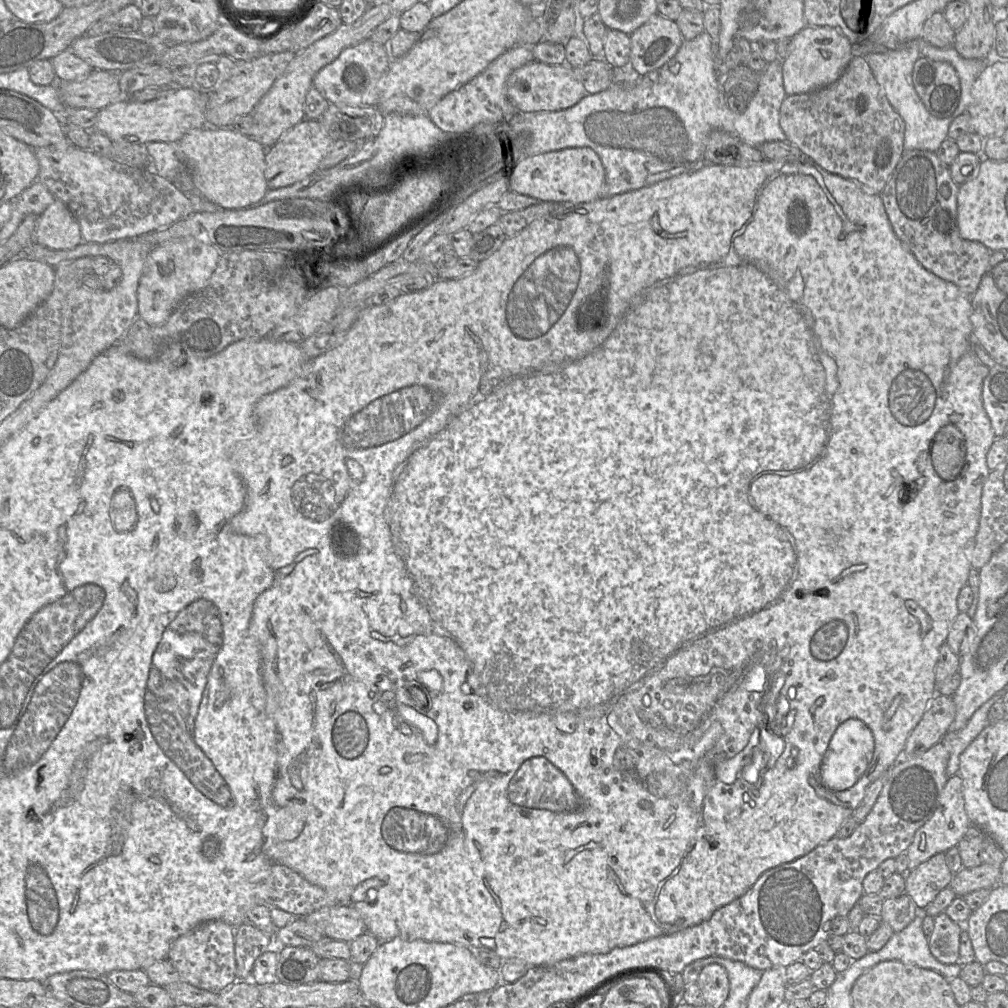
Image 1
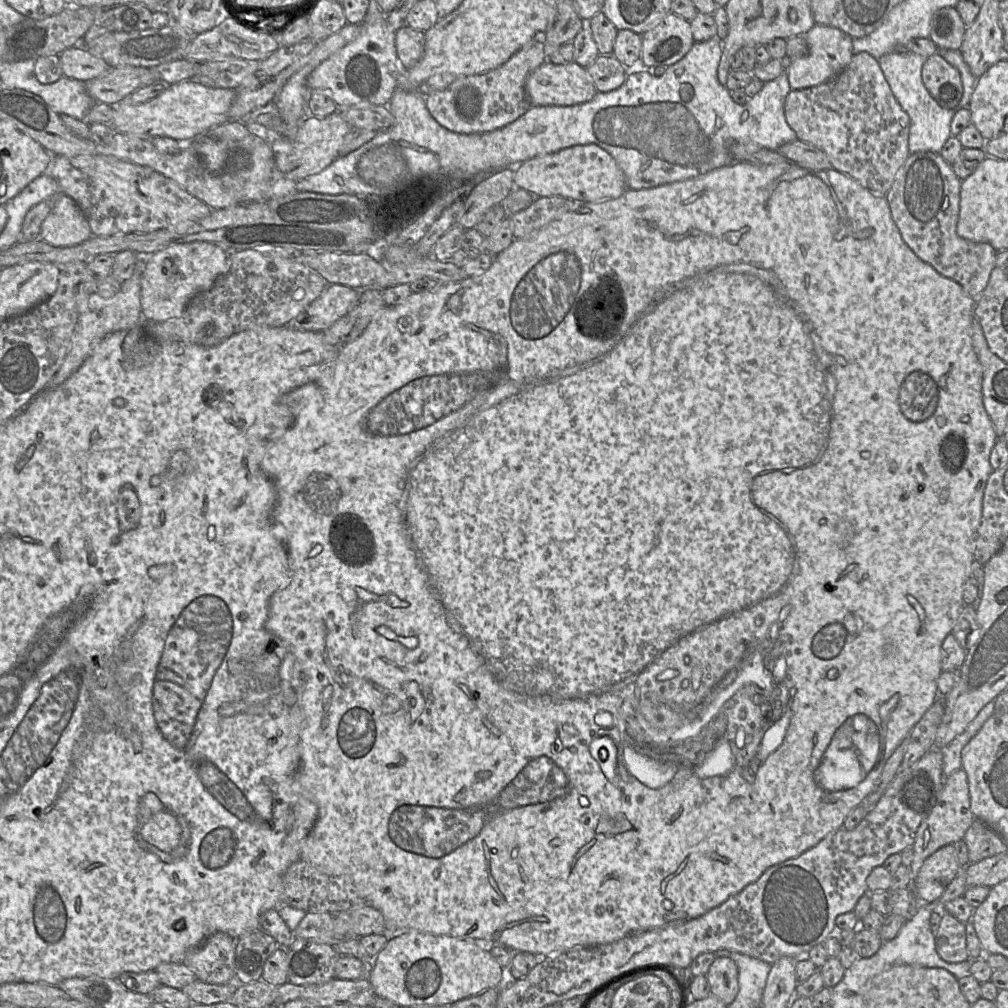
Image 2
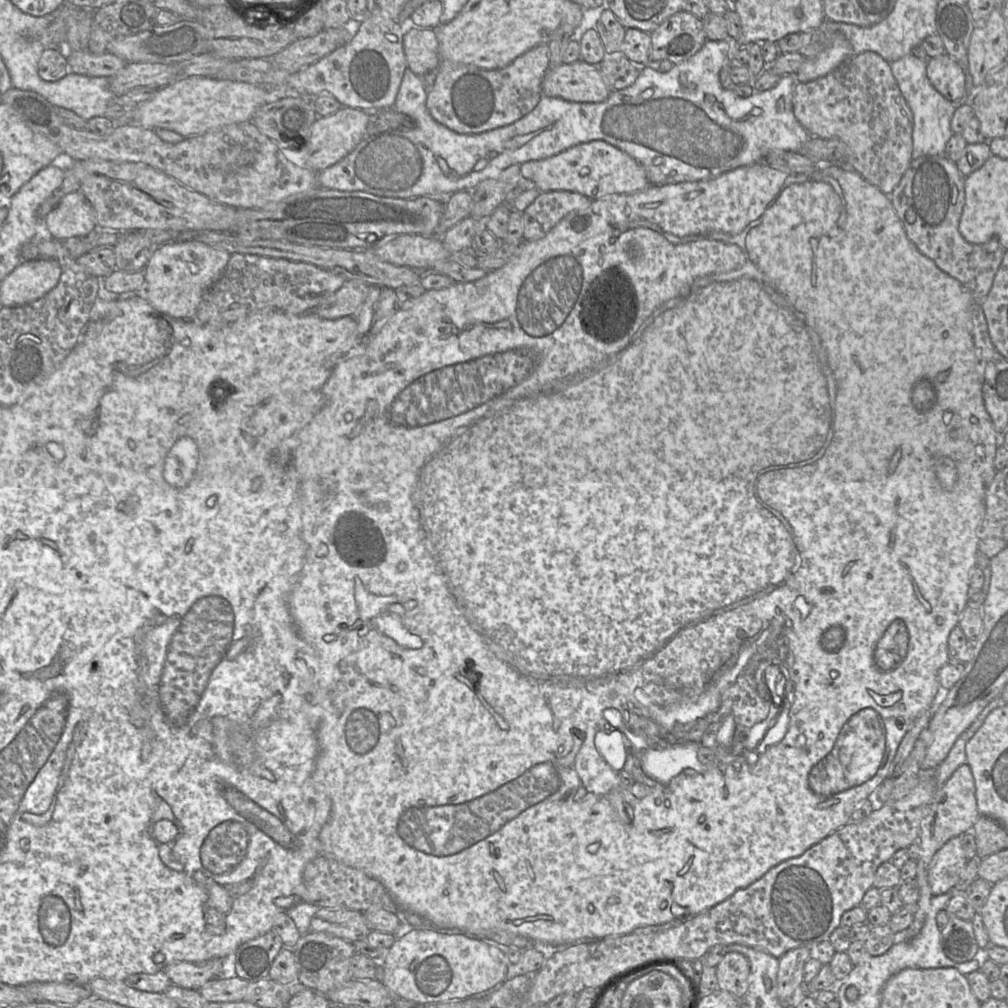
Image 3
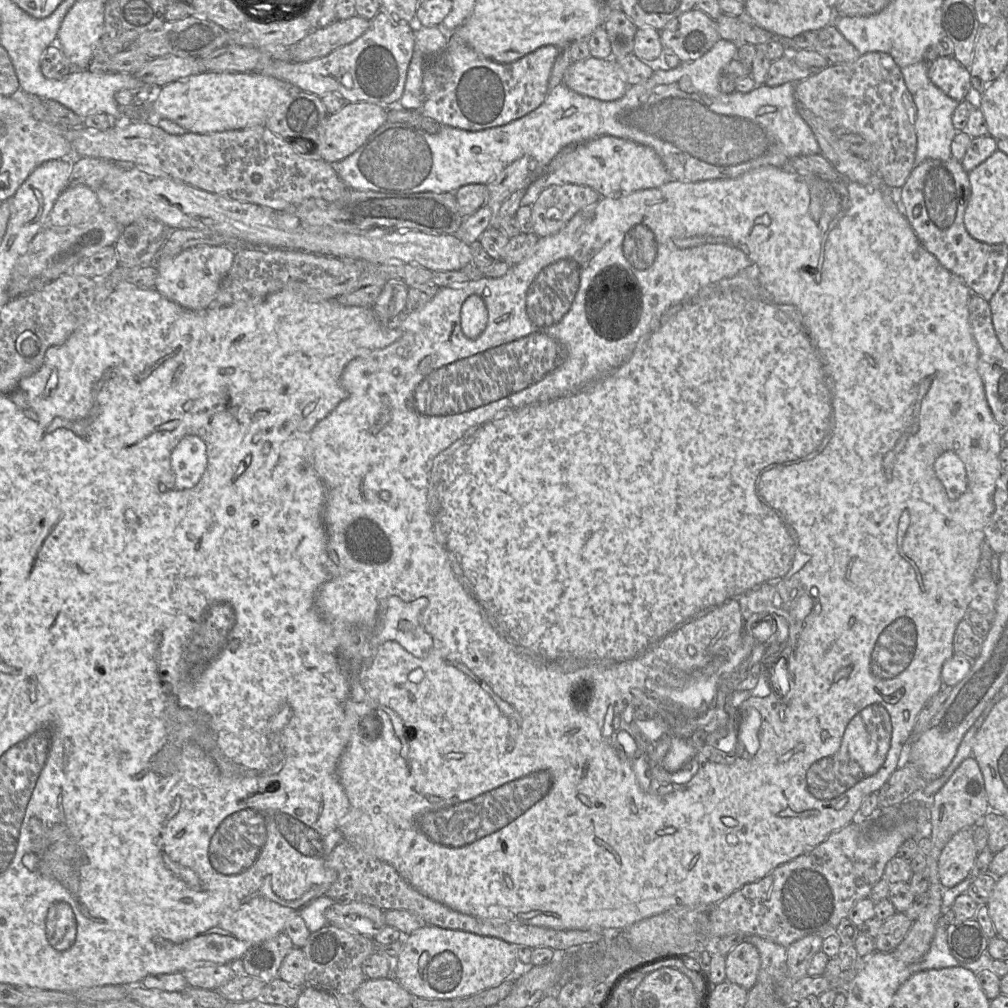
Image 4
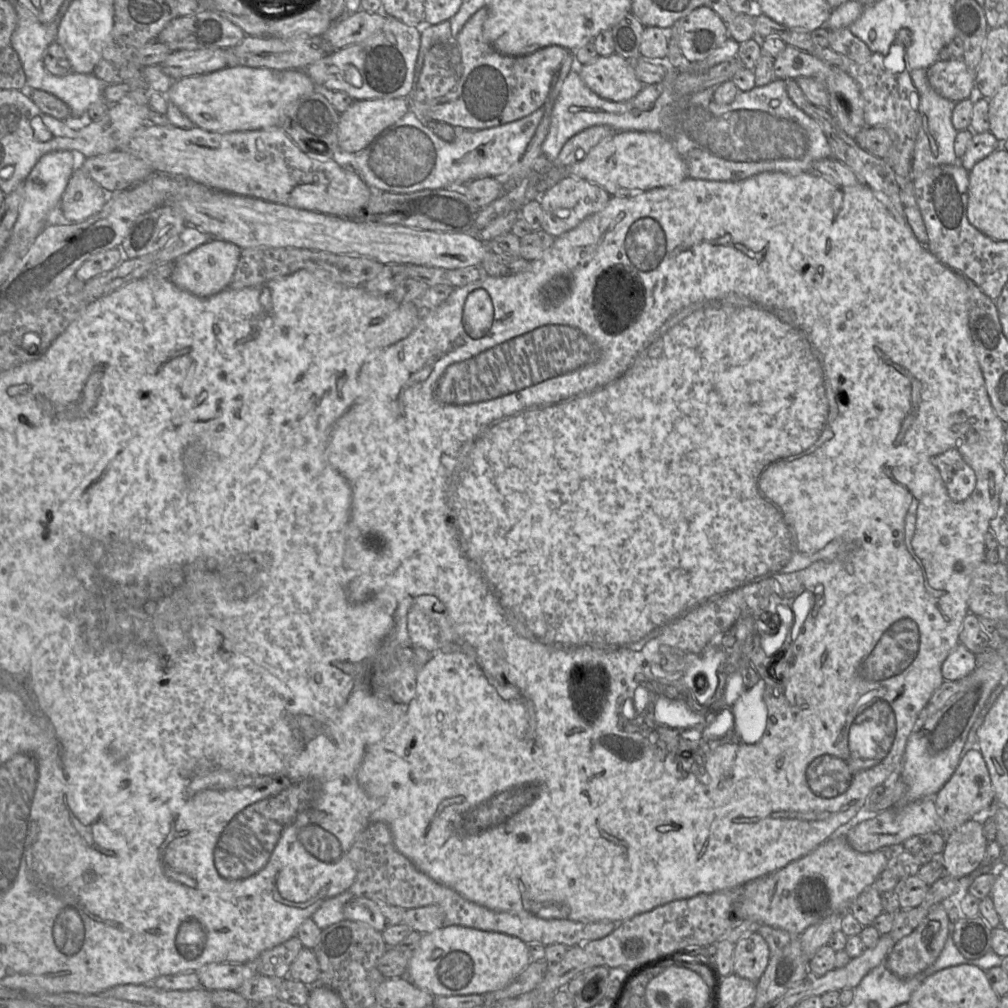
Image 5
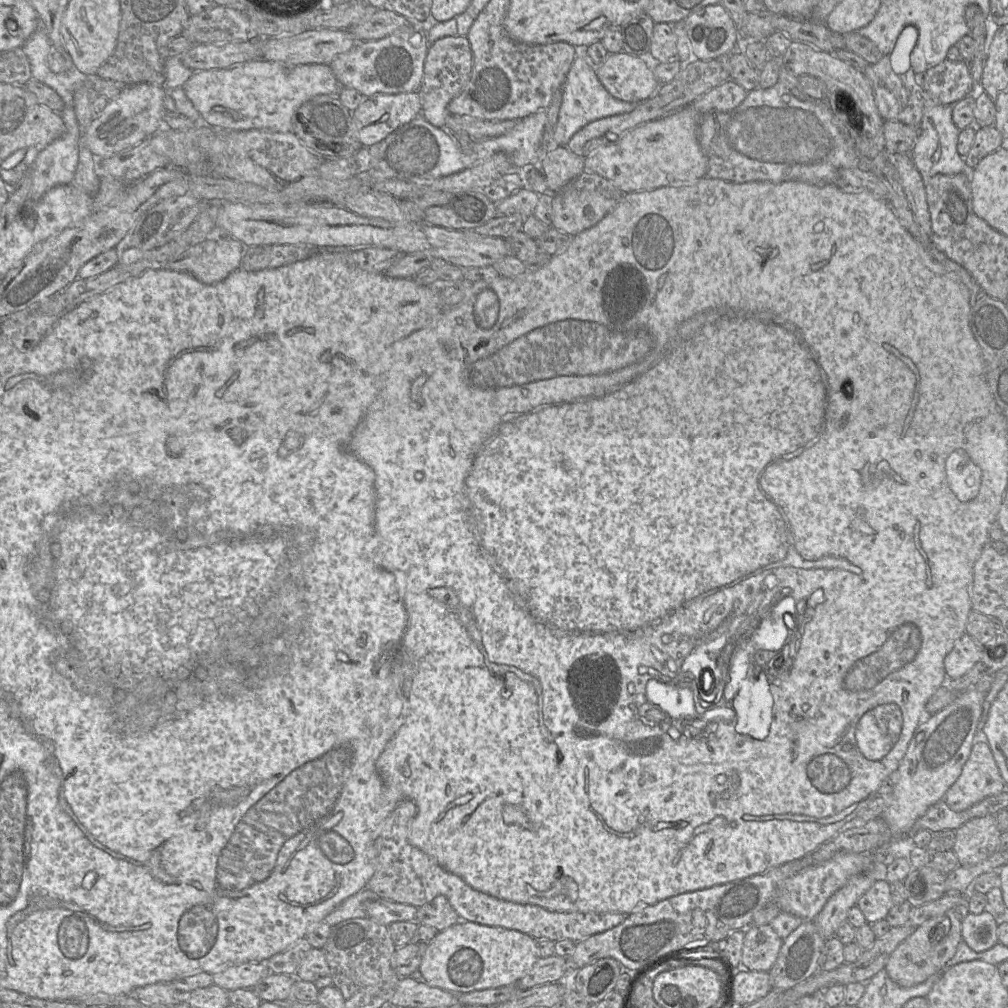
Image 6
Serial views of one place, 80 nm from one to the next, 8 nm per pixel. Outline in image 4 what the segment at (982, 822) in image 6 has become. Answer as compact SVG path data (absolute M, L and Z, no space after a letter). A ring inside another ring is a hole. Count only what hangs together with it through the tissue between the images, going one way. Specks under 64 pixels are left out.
M964 828L954 834L939 856L941 884L945 888L951 888L964 880L973 868L978 854L973 828Z

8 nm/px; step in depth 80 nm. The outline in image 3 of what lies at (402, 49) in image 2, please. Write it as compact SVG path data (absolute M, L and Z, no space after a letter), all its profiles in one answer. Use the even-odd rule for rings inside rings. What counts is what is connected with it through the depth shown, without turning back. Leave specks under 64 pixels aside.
M412 28L404 33L403 49L407 67L423 75L436 70L441 62L436 33L429 28Z

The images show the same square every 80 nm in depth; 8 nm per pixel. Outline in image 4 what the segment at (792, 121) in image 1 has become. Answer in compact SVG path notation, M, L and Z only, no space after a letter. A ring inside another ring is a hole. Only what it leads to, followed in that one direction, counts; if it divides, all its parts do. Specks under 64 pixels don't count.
M869 52L848 63L829 64L795 85L795 101L824 119L838 135L854 132L870 145L867 161L890 191L898 191L914 168L916 106L901 68L885 53Z

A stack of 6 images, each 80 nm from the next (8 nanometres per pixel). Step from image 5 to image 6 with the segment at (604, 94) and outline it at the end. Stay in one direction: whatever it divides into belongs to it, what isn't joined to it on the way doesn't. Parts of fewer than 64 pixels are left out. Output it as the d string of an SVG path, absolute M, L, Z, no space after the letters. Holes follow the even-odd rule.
M623 51L609 54L606 61L595 70L605 89L625 102L646 101L661 86L653 73L653 63Z

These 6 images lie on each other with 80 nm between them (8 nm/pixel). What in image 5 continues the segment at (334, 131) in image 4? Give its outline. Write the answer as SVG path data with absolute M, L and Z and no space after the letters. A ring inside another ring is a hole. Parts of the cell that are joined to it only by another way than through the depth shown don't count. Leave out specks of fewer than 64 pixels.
M407 97L354 101L347 110L340 113L340 149L345 153L358 152L409 110Z

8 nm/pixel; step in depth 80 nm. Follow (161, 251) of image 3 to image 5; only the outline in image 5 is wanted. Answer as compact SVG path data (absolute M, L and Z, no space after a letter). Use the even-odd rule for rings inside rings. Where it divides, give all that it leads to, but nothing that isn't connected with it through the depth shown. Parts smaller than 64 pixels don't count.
M211 238L174 262L170 280L177 287L200 297L210 298L225 290L235 273L242 249L237 245Z

